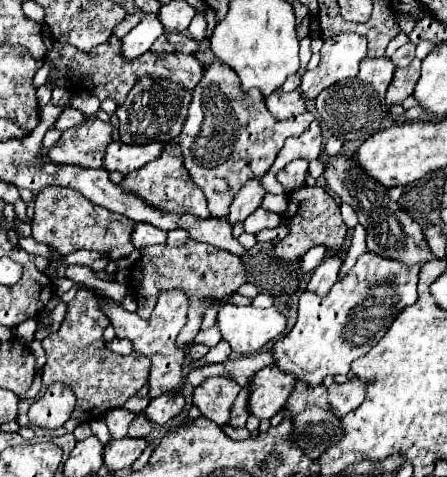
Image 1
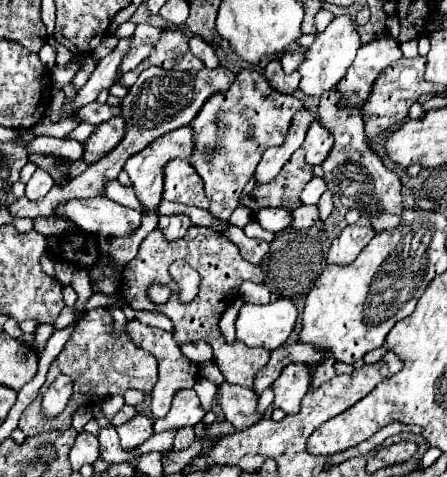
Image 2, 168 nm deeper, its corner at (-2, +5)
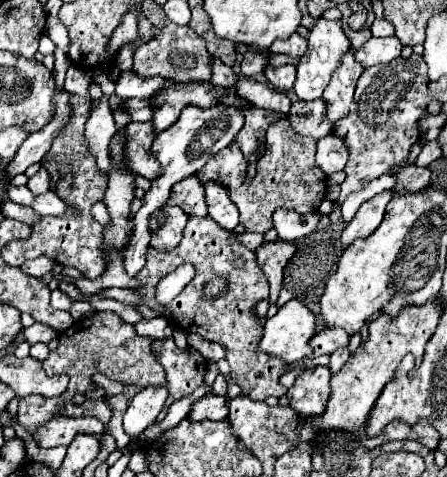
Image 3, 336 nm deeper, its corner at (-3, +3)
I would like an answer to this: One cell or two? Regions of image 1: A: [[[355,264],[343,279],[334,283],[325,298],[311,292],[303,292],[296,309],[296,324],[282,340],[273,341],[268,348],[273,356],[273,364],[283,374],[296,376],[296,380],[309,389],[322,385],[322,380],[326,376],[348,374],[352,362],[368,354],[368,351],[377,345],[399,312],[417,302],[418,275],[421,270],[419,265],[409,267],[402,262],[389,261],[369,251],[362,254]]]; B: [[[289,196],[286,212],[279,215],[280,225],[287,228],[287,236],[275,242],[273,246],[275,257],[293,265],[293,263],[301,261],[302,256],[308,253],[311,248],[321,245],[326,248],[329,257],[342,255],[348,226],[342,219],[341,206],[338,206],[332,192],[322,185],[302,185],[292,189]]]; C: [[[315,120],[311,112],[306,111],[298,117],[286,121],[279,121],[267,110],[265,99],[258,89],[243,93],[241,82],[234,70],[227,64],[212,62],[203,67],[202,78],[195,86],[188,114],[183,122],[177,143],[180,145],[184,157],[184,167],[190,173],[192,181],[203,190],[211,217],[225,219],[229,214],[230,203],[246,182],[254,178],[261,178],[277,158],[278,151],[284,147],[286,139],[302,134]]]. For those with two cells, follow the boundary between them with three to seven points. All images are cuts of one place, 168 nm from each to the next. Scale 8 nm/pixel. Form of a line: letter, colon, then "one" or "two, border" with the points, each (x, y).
A: one
B: one
C: one

